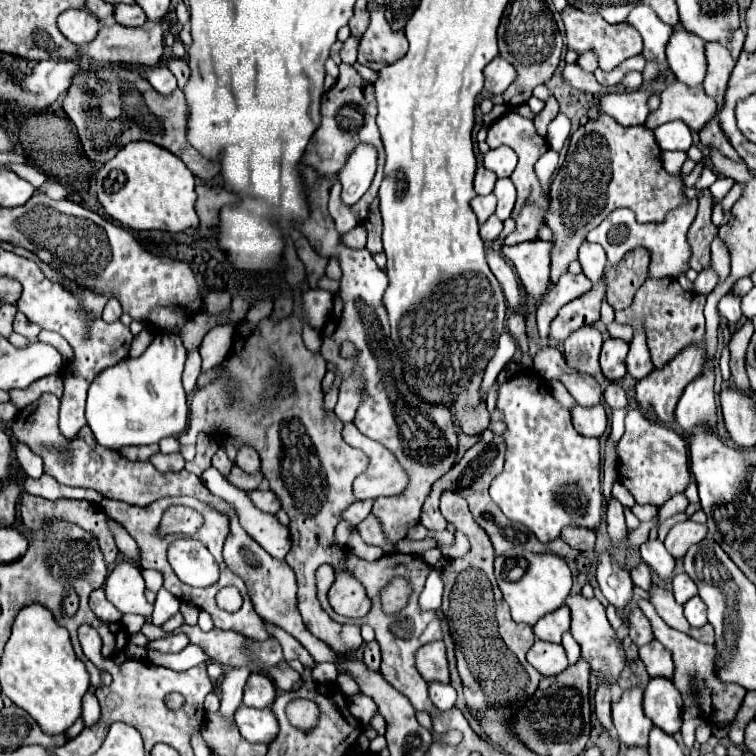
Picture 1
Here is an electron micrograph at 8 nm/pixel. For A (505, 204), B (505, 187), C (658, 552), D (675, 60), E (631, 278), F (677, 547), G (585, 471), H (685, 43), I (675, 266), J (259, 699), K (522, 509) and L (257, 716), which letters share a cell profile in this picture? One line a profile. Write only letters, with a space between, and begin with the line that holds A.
A B
C
D H
E
F
G K
I
J
L

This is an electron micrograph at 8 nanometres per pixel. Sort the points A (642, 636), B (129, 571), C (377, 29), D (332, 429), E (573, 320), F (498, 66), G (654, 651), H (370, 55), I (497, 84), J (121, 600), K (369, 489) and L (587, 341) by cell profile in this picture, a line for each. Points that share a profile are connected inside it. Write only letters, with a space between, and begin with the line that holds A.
A
B J
C H
D
E
F I
G
K
L

